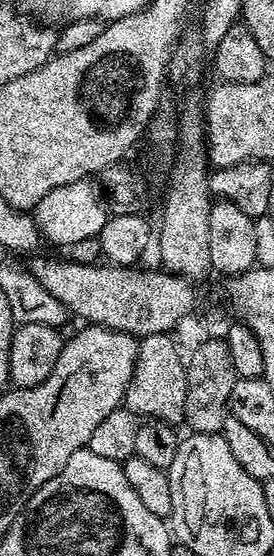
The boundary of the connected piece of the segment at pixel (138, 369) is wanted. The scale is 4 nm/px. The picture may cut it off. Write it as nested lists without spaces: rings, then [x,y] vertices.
[[[161,332],[139,339],[136,366],[132,370],[132,382],[128,382],[124,406],[139,418],[167,420],[178,426],[186,414],[186,364],[174,338]]]

